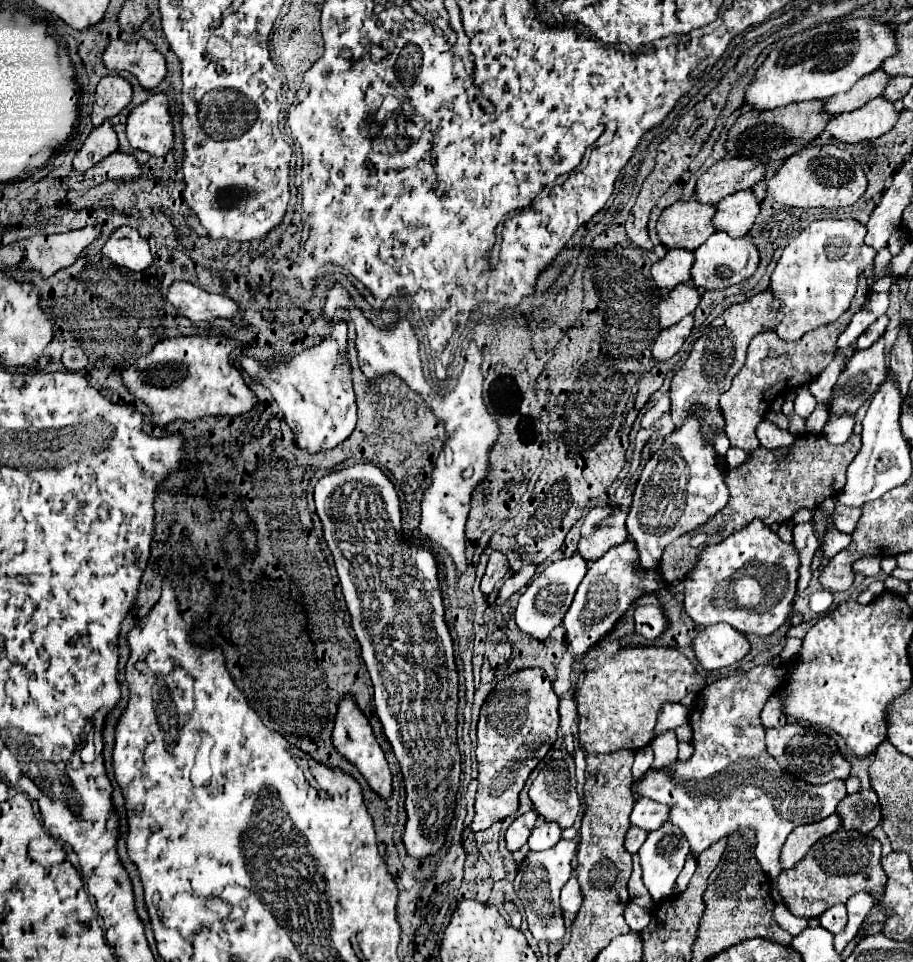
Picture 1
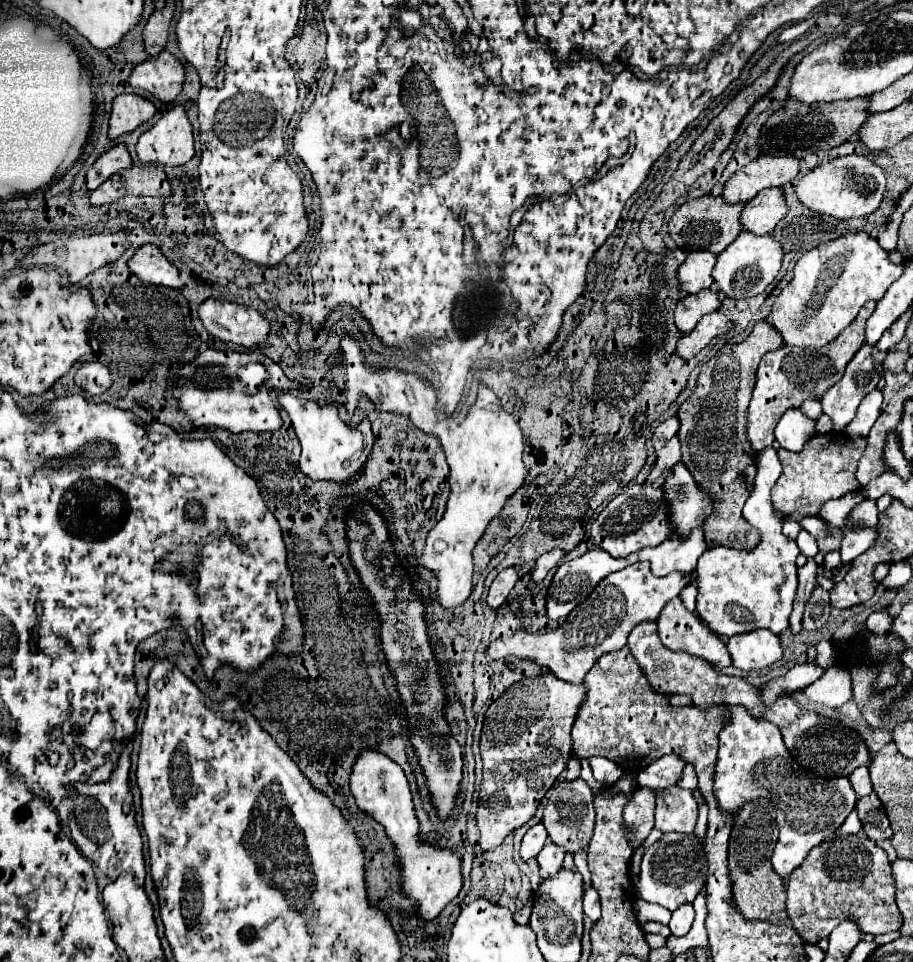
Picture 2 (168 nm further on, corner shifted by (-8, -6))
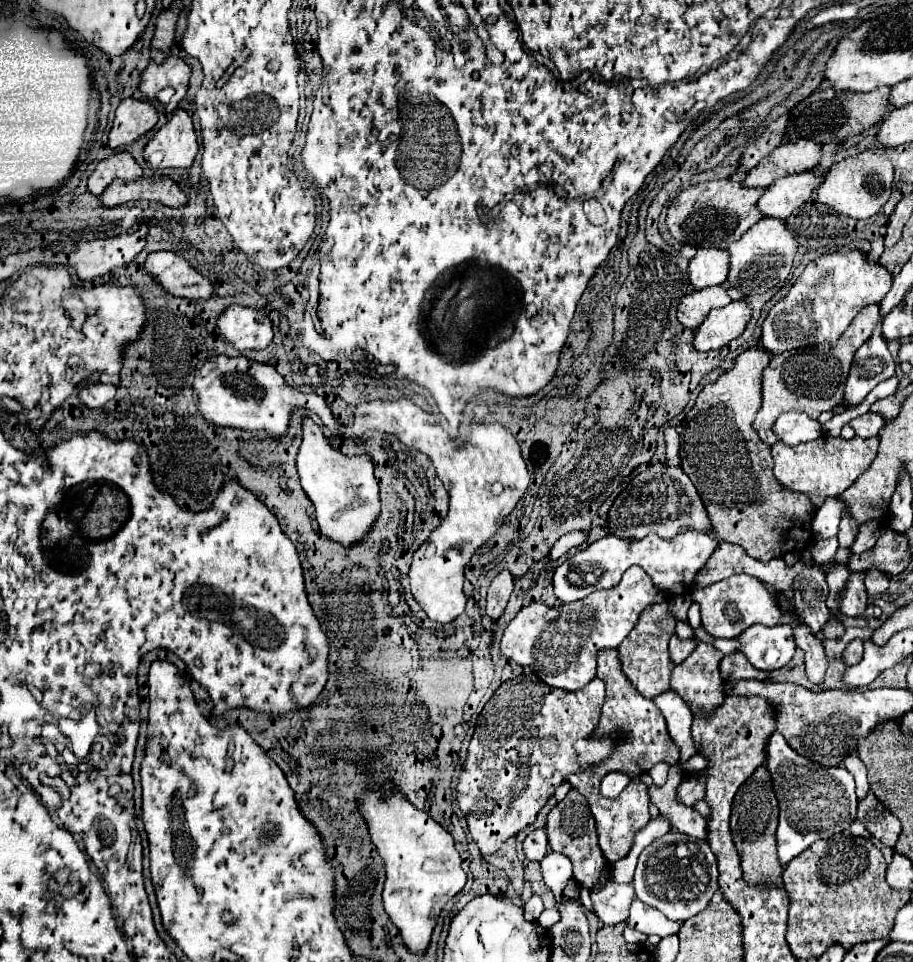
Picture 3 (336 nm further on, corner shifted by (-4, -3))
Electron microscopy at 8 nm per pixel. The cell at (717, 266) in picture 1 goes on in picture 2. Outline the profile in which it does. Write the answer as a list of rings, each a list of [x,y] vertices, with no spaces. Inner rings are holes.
[[[742,232],[722,254],[718,254],[718,262],[714,266],[714,286],[730,298],[752,298],[762,294],[778,276],[782,266],[782,244],[774,240],[774,236],[754,236],[750,232]]]

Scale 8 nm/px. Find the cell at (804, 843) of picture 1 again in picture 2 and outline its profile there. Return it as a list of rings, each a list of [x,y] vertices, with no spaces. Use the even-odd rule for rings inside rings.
[[[852,812],[852,814],[846,818],[846,822],[842,824],[842,828],[840,828],[836,834],[858,834],[860,830],[862,830],[862,822],[860,822],[858,814]]]

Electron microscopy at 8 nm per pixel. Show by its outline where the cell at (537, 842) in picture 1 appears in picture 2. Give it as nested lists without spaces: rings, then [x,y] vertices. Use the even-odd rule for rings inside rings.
[[[546,842],[544,850],[538,856],[540,872],[544,876],[552,876],[562,868],[562,862],[564,862],[564,850],[560,846],[556,846],[554,842]]]

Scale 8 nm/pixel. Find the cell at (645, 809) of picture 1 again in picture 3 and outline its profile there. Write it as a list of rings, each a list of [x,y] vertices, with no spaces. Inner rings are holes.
[[[674,765],[668,773],[666,785],[650,785],[650,801],[658,807],[660,815],[670,821],[672,829],[696,839],[706,839],[706,817],[702,817],[696,809],[684,805],[676,795],[682,779],[684,775],[680,767]]]

